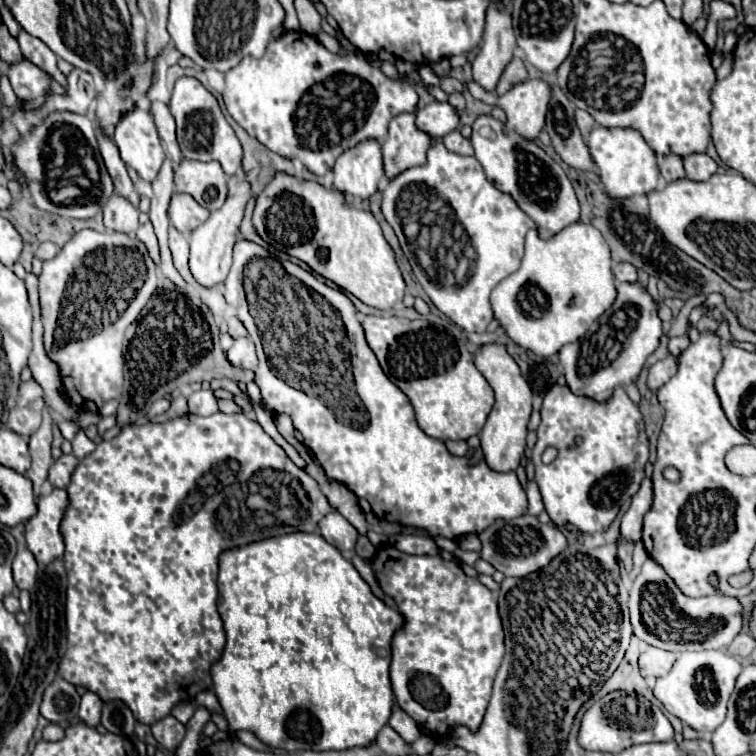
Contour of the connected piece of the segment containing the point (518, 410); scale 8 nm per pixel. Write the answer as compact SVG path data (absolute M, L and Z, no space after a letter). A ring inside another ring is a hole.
M486 343L476 347L474 351L474 363L494 389L496 401L492 411L488 413L488 419L480 431L480 441L482 441L482 451L486 457L486 463L496 469L496 471L514 471L526 449L526 425L533 410L533 390L522 373L518 363L510 357L504 345L500 343Z

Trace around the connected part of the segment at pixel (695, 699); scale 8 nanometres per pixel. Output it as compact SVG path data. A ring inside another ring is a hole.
M724 651L682 653L670 673L656 681L654 697L682 723L700 733L712 733L726 717L726 703L734 691L734 683L740 671L740 661Z

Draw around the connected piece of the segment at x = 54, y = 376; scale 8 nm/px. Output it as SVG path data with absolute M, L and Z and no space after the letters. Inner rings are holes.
M28 273L24 283L28 287L28 295L30 295L32 311L34 311L34 333L32 333L34 349L32 349L30 359L28 359L32 379L36 379L36 383L40 383L40 387L44 391L44 401L48 403L48 407L52 411L60 413L68 421L78 421L78 409L72 407L64 399L58 367L48 359L48 355L44 351L44 345L42 345L42 321L40 321L40 305L38 305L38 277L34 273Z

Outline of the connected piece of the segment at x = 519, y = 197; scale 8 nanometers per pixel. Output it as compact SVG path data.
M478 115L472 123L470 145L488 181L516 199L520 209L536 221L536 229L542 237L552 237L566 225L576 223L580 219L580 207L564 169L534 141L516 135L516 131L504 131L504 123L492 115Z

